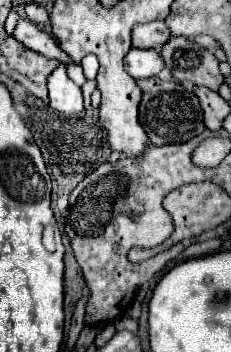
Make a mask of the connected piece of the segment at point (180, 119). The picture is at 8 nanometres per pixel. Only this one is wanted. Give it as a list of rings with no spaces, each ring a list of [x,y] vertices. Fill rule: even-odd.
[[[160,78],[138,80],[138,86],[142,88],[140,124],[148,134],[148,142],[152,146],[164,146],[172,142],[180,144],[198,136],[204,130],[198,98],[188,88],[184,88],[176,80],[160,80]]]

